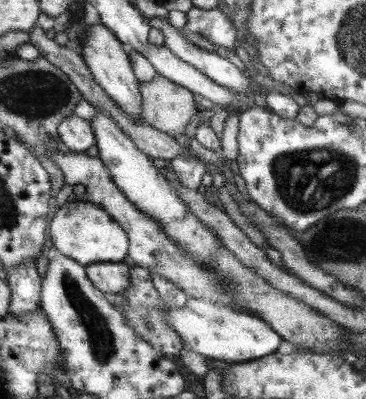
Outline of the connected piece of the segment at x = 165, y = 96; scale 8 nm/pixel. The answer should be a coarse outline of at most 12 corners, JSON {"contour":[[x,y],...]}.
{"contour":[[160,74],[141,83],[143,120],[173,138],[199,110]]}

